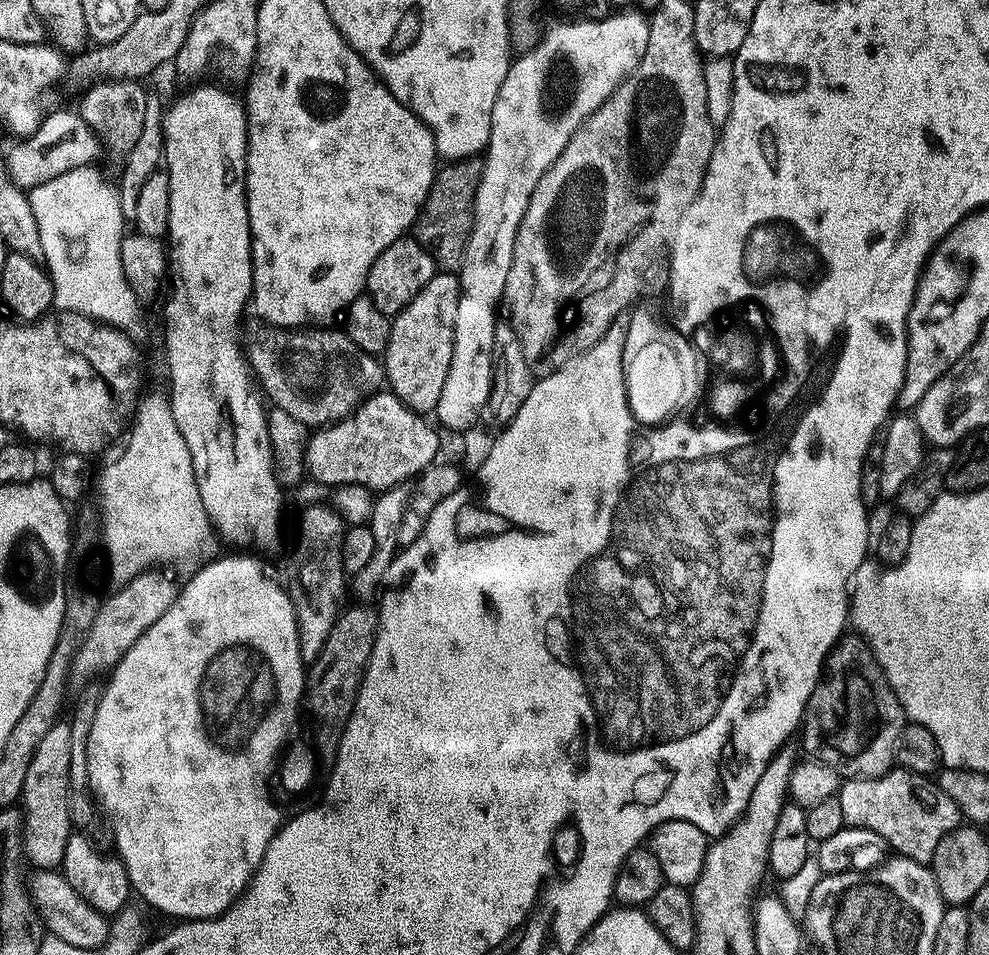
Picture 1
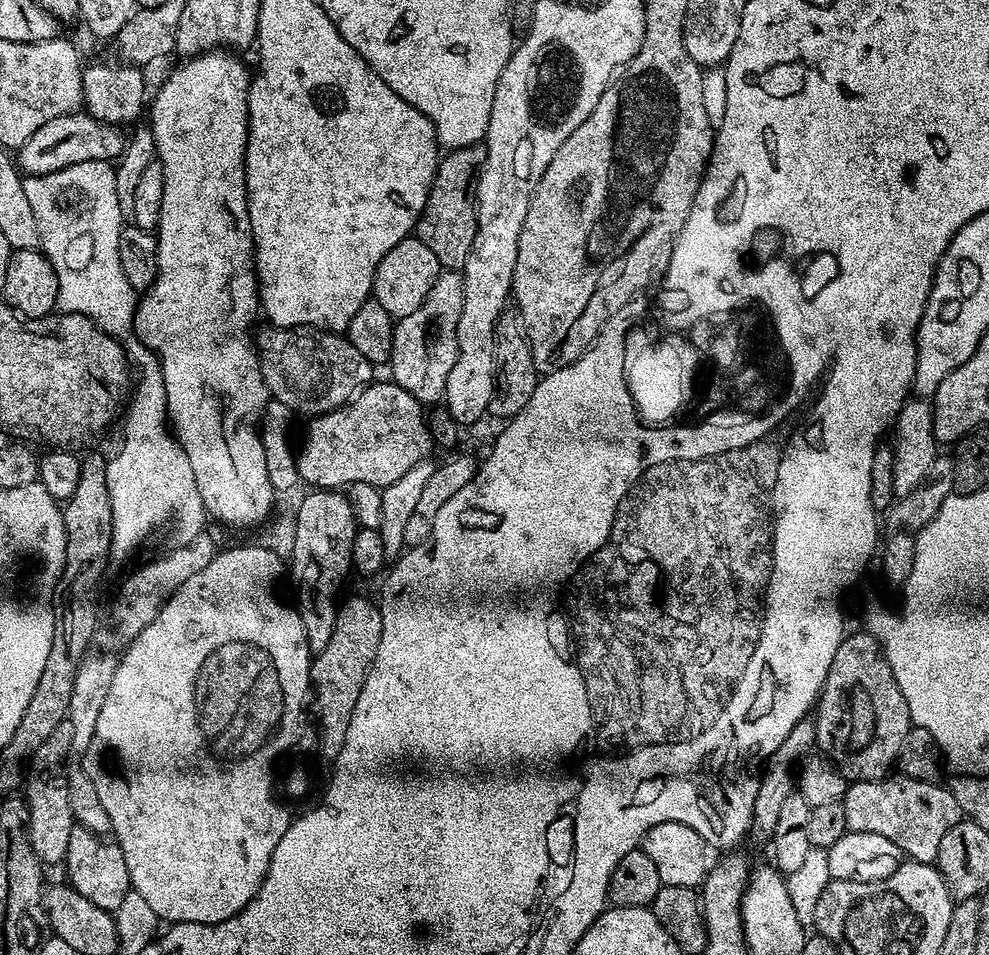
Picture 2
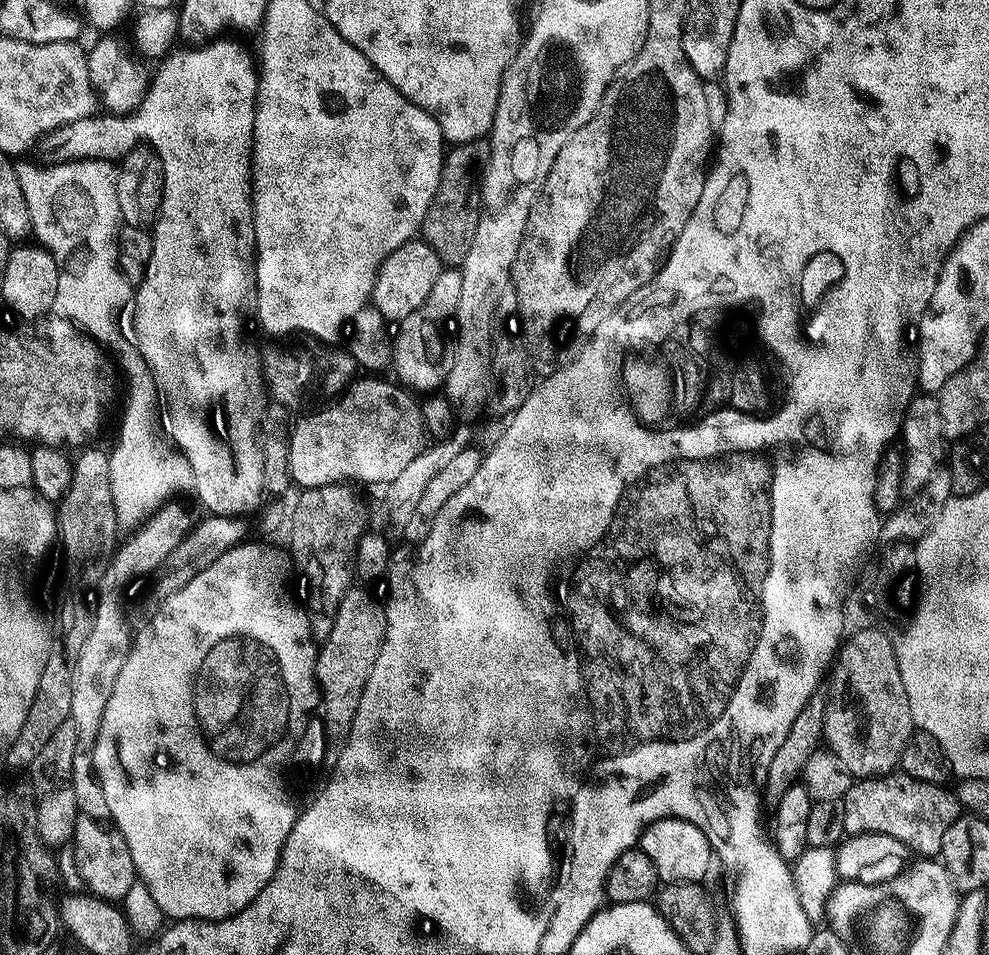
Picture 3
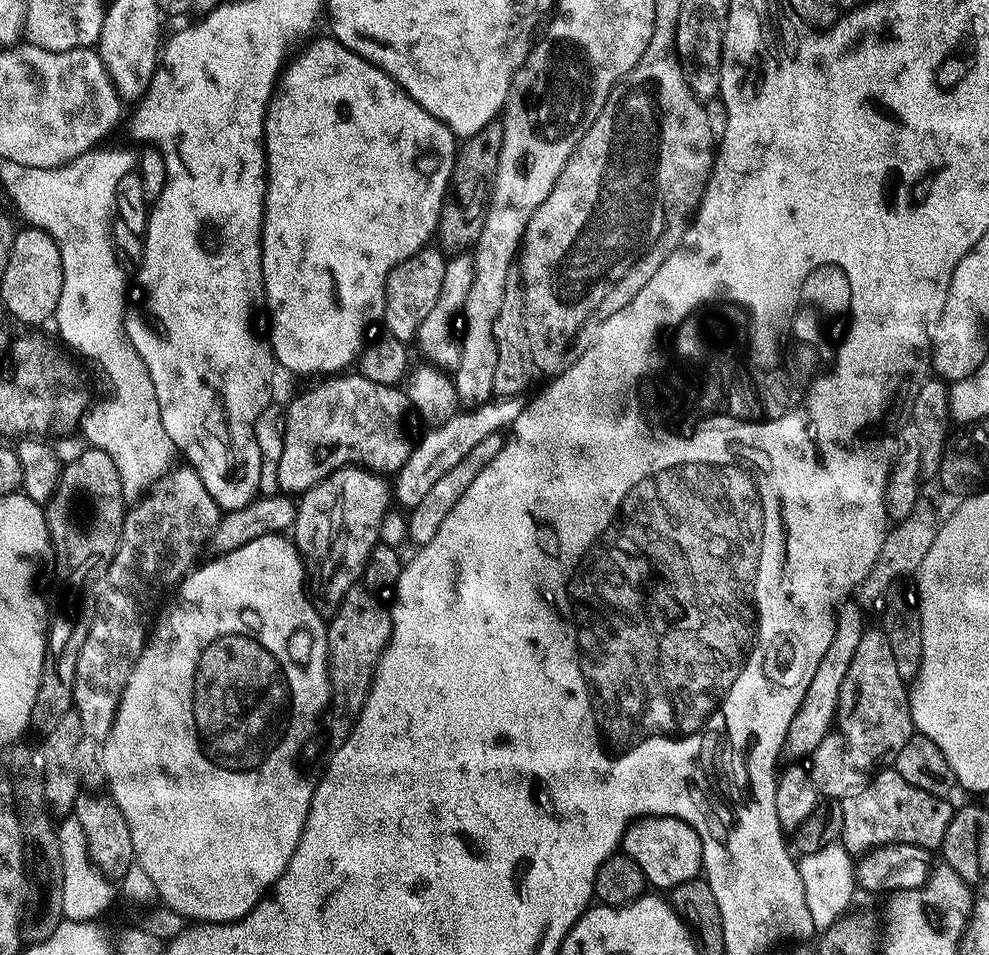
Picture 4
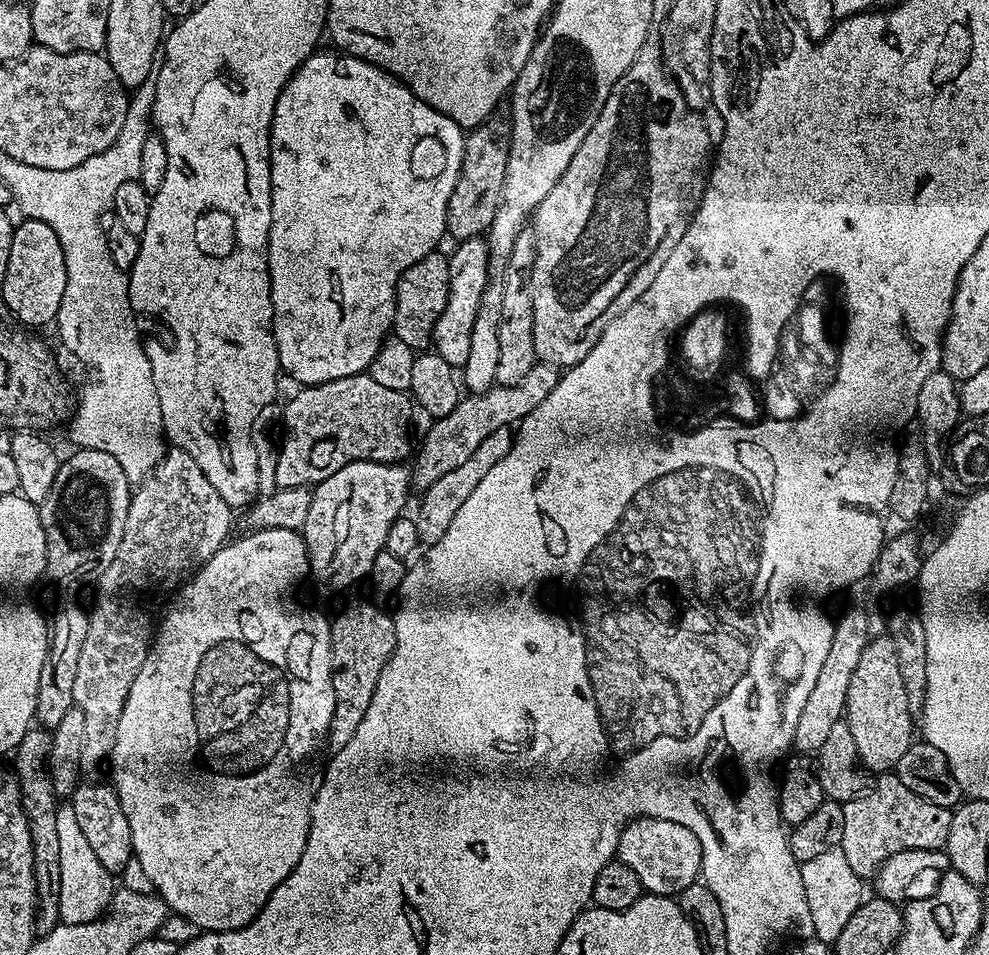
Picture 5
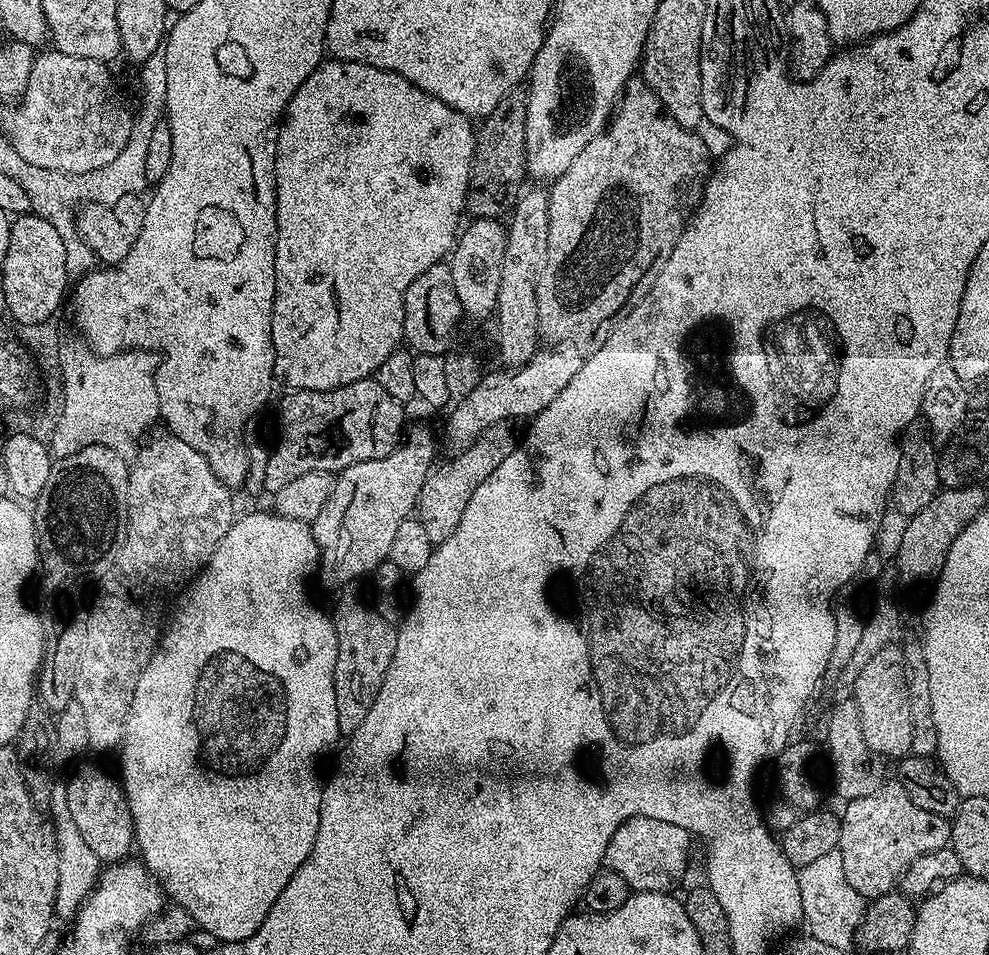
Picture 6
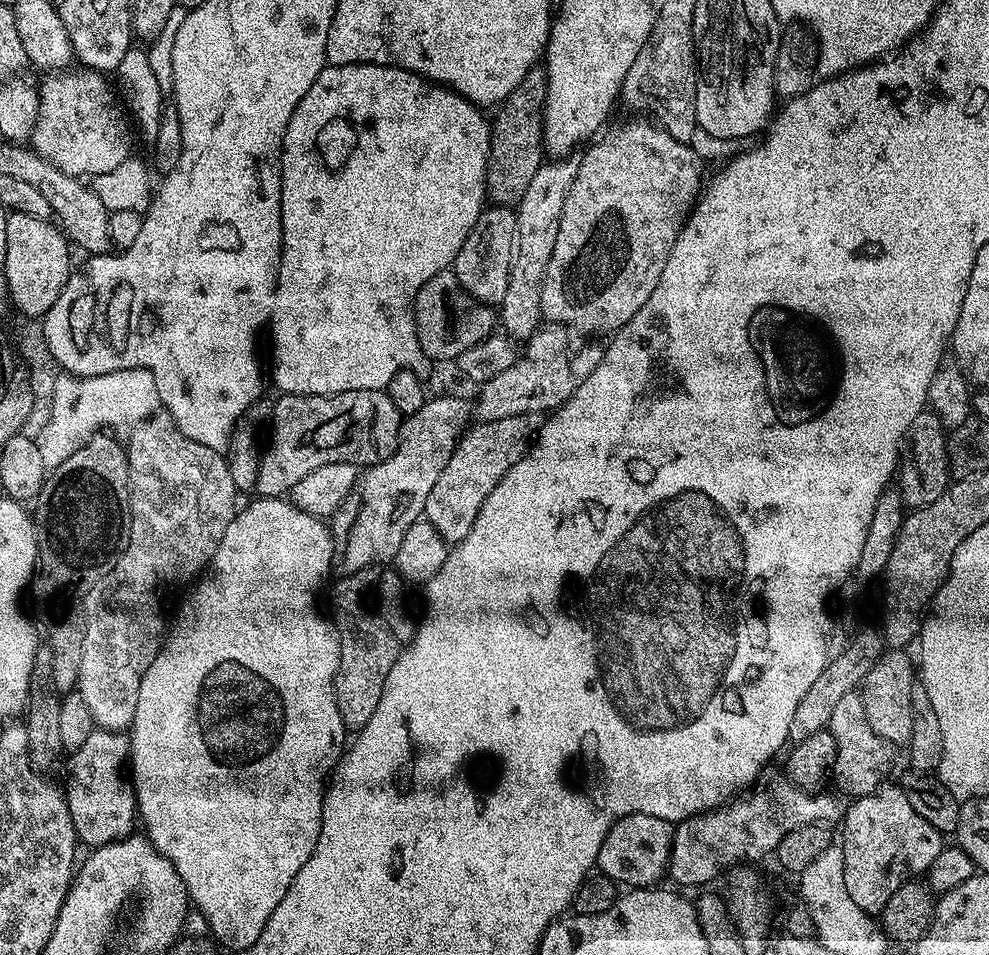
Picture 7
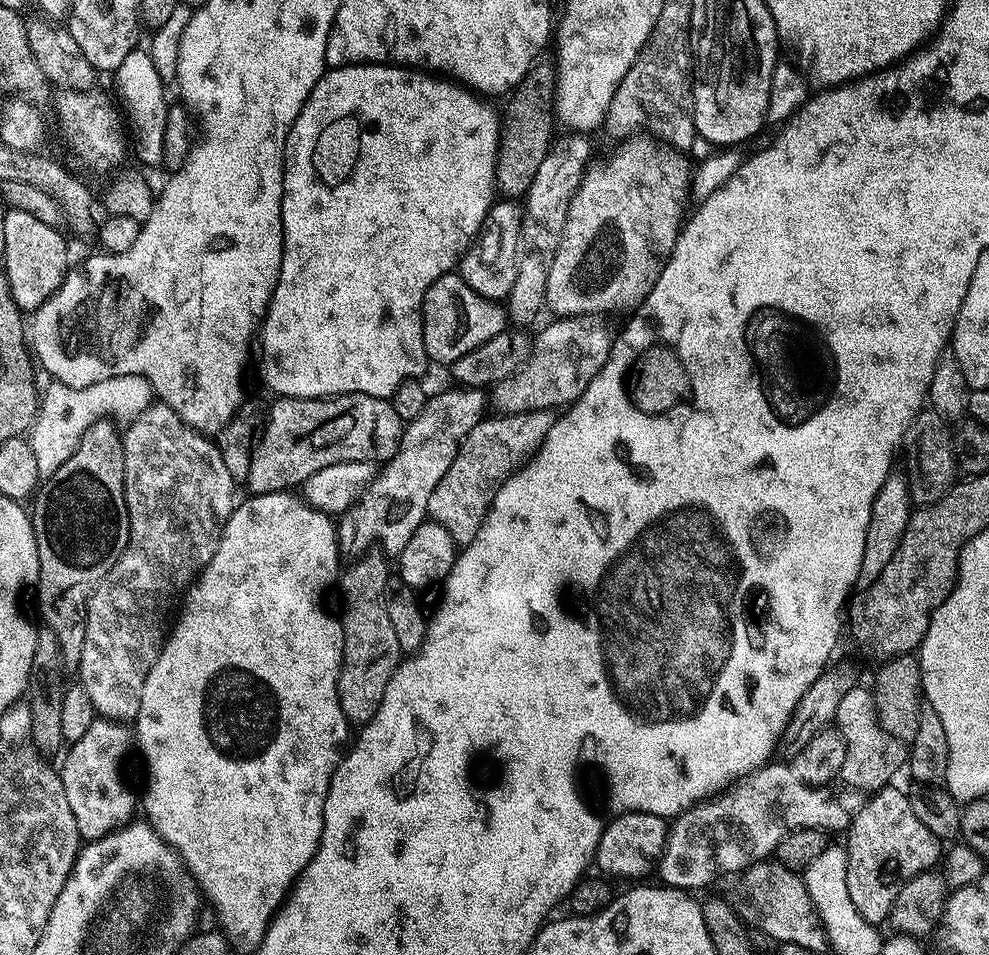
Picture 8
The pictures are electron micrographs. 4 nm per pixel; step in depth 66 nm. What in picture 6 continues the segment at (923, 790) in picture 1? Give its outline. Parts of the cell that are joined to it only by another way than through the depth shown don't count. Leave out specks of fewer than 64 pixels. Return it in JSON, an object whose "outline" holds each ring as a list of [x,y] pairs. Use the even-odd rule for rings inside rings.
{"outline":[[[881,783],[874,794],[854,798],[843,805],[840,817],[840,846],[846,882],[858,890],[865,901],[885,896],[899,885],[904,871],[924,854],[942,850],[952,843],[952,822],[947,816],[922,810],[898,783]]]}

